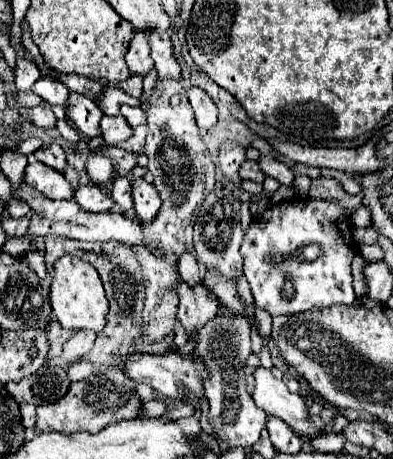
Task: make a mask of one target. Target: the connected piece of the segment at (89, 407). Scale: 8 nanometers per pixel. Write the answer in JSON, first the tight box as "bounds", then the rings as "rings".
{"bounds":[36,376,142,434],"rings":[[[94,376],[90,380],[72,382],[66,396],[60,398],[56,404],[38,406],[36,424],[42,432],[56,430],[56,432],[72,434],[72,432],[78,432],[78,430],[86,430],[86,432],[96,434],[116,420],[138,418],[140,414],[142,414],[142,400],[132,386],[112,382],[106,376]]]}

